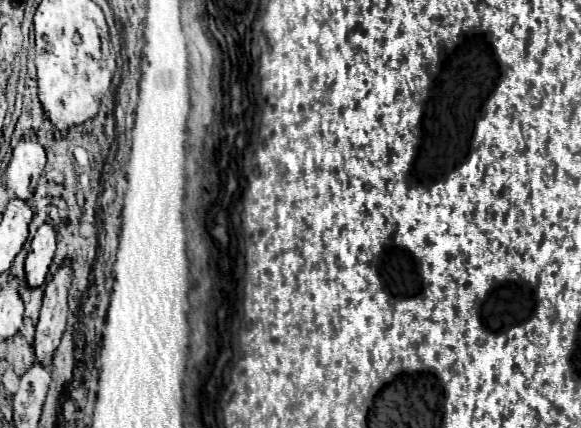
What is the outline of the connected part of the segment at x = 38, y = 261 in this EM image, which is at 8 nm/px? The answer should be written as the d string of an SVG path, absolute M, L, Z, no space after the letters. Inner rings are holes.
M41 225L25 259L25 281L31 289L41 287L45 283L53 255L55 255L55 231L51 225Z

